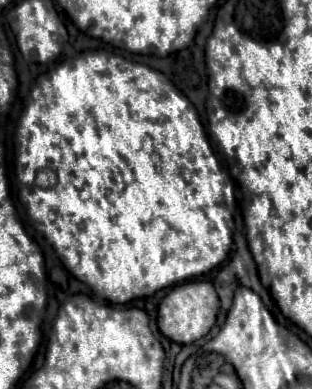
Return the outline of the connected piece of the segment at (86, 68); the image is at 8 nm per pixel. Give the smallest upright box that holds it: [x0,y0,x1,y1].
[16,50,234,303]

